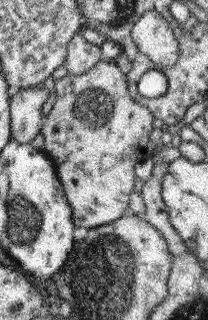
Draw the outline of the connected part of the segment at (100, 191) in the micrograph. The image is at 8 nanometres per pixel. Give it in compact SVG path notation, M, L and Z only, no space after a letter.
M110 60L96 62L89 70L81 74L67 74L62 76L54 81L52 92L52 100L45 110L45 116L42 118L40 133L42 134L43 142L40 150L54 162L55 172L57 172L56 177L62 186L66 201L71 207L73 224L77 228L81 226L81 228L92 229L113 222L128 212L127 202L129 202L129 194L131 194L131 191L135 190L133 188L134 164L145 160L151 154L151 146L147 136L149 136L151 132L154 117L147 107L138 105L128 95L126 76L121 73L119 69L117 69L117 66L111 63Z

